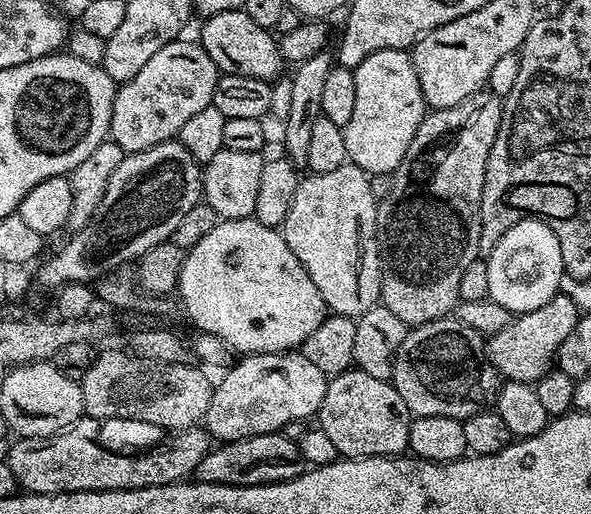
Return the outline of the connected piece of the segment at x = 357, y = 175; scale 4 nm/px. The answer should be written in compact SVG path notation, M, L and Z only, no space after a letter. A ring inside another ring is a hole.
M350 164L333 168L333 172L308 173L306 177L295 189L293 204L289 204L289 212L281 227L283 239L289 244L289 252L293 252L305 272L309 272L309 280L317 284L317 292L321 292L321 300L325 300L328 311L358 320L381 302L381 259L379 242L375 238L377 199L371 191L370 177L361 167Z

